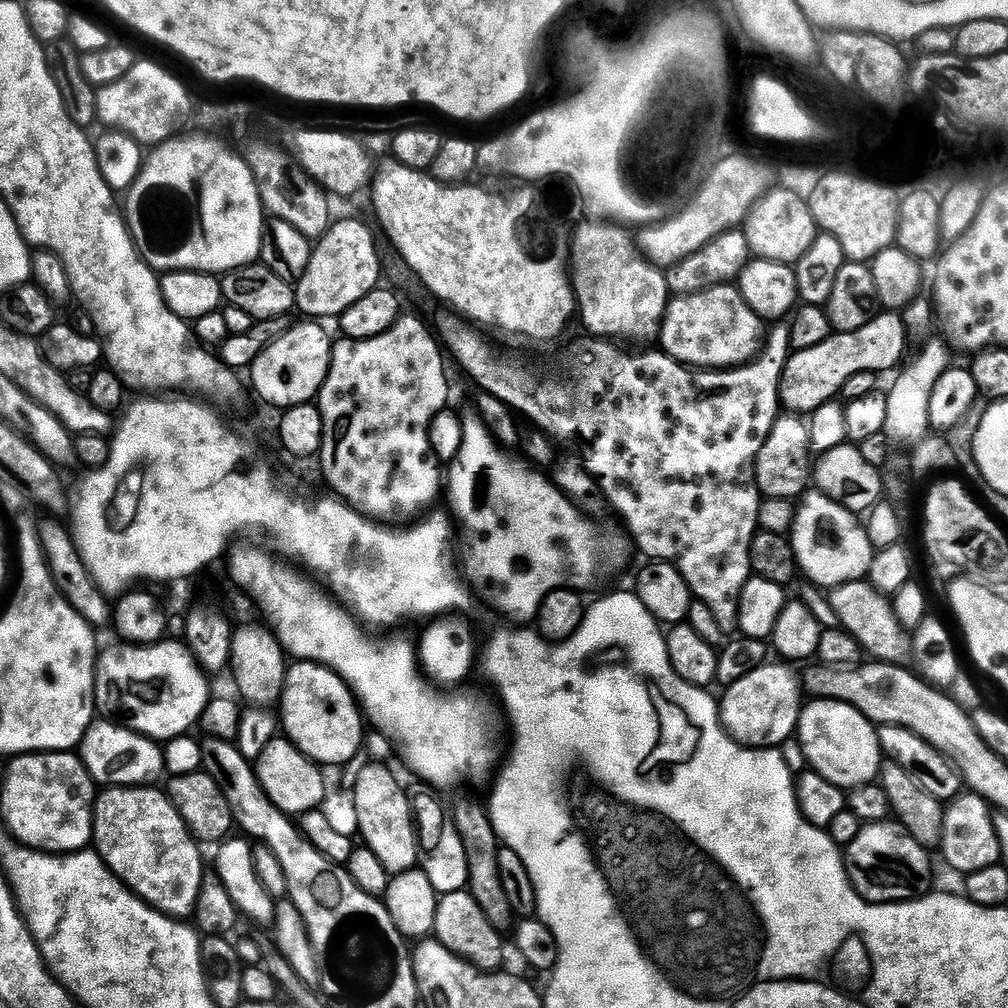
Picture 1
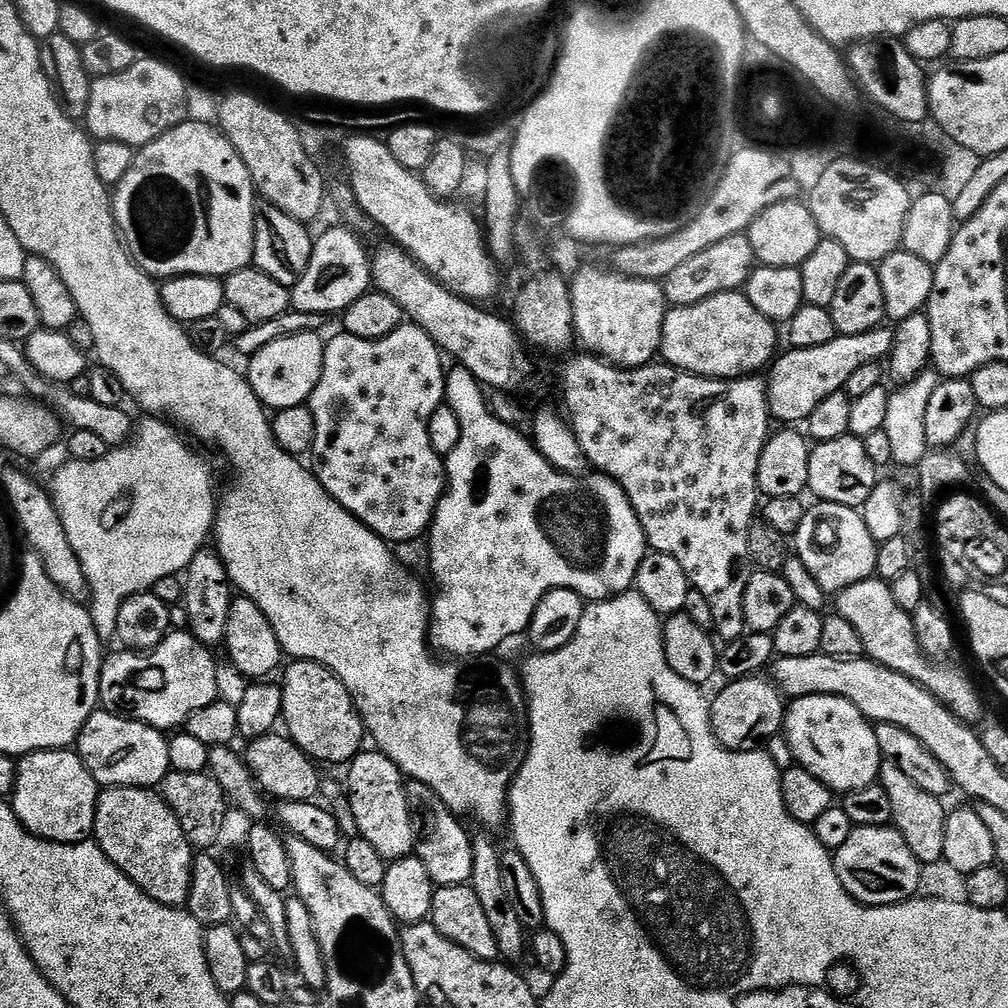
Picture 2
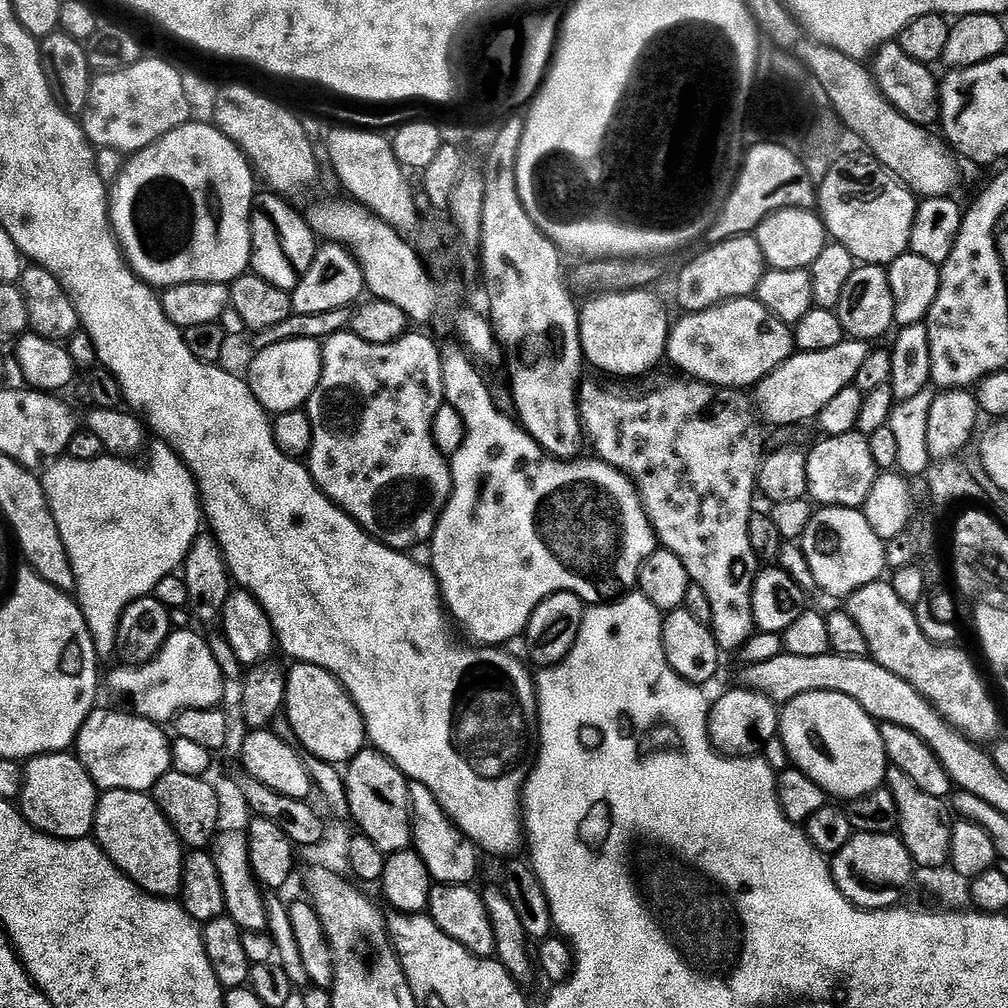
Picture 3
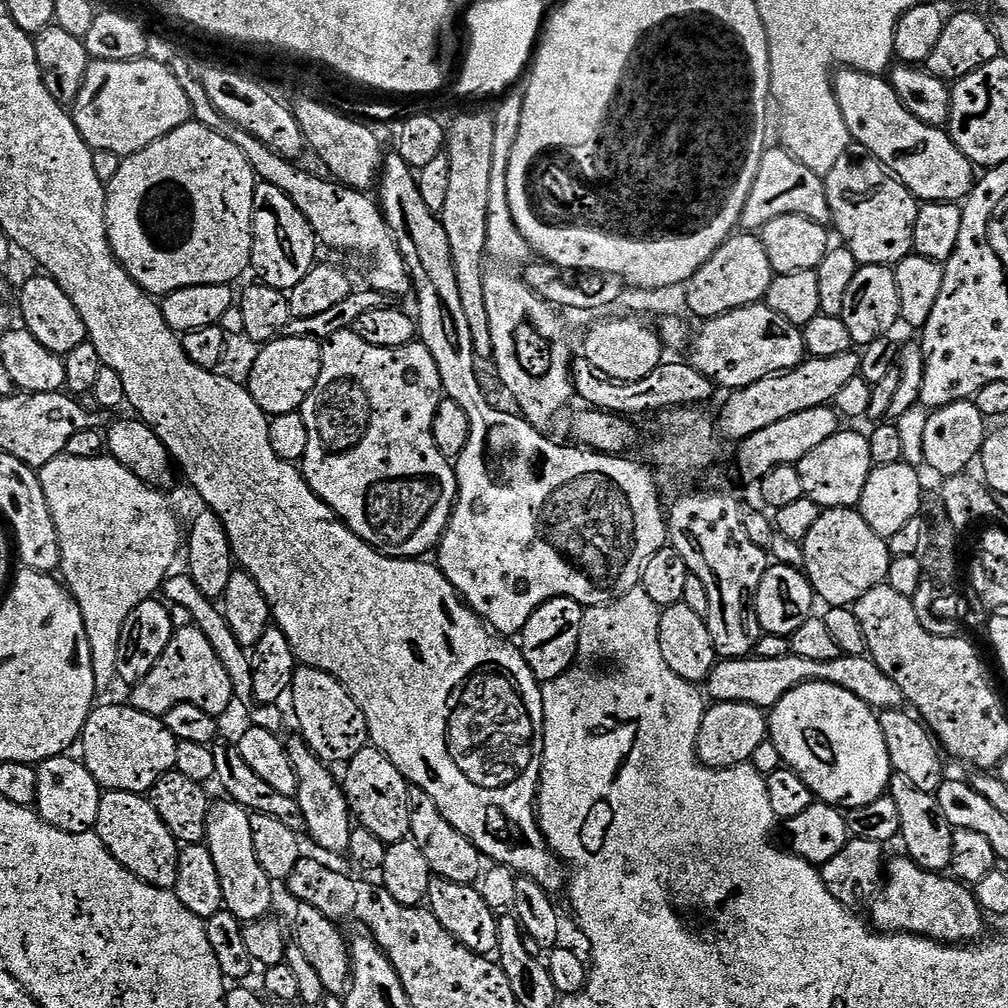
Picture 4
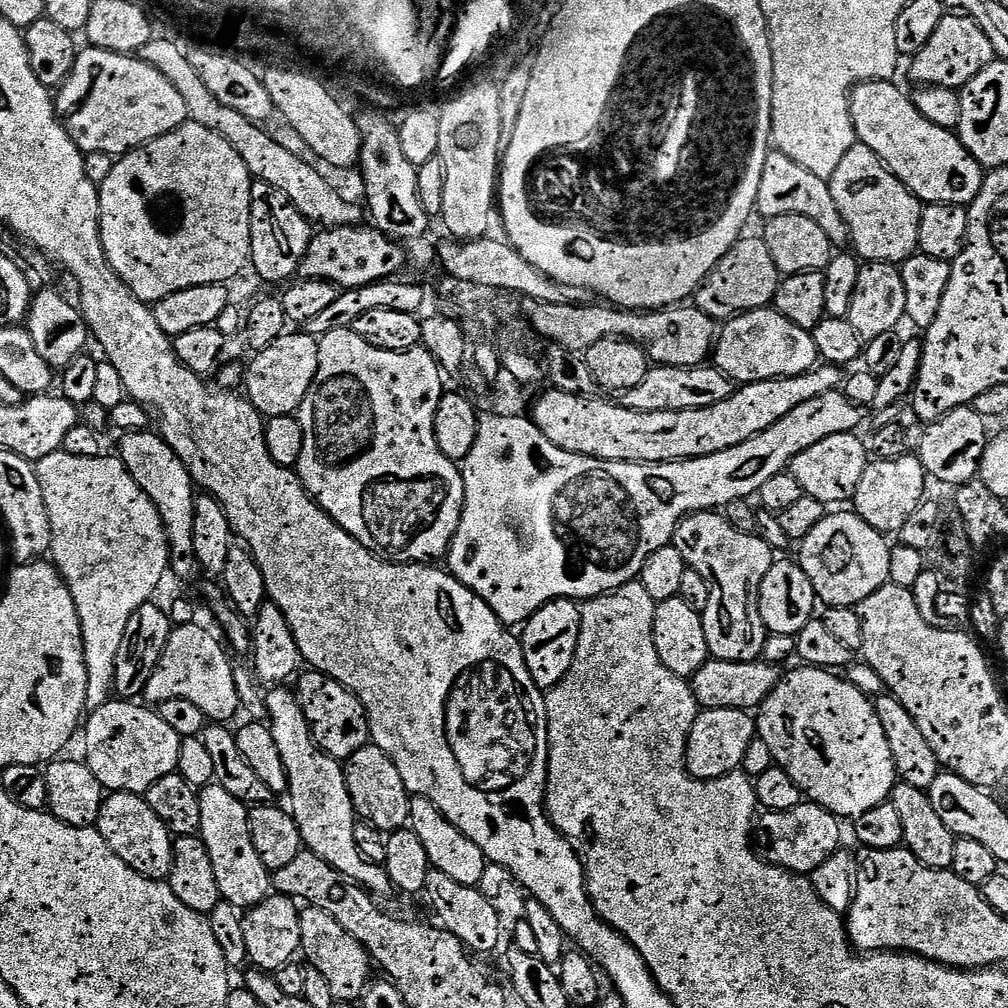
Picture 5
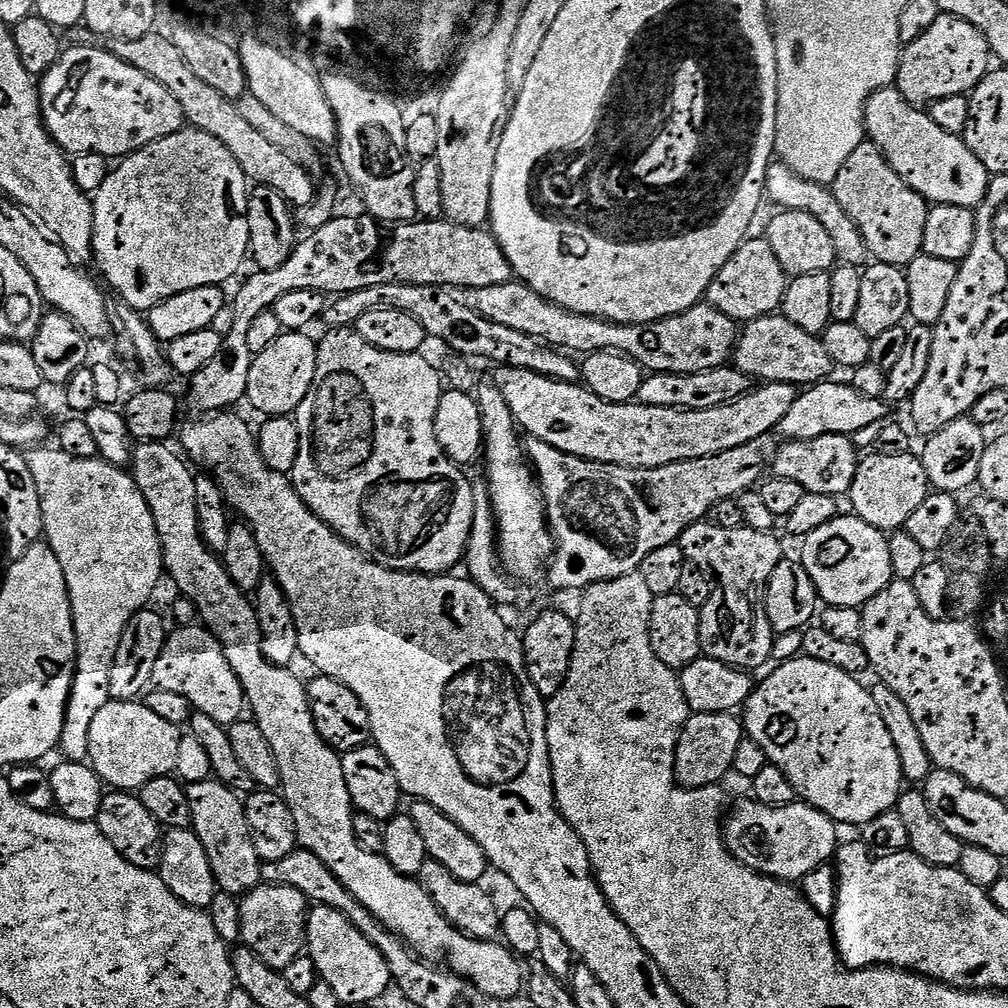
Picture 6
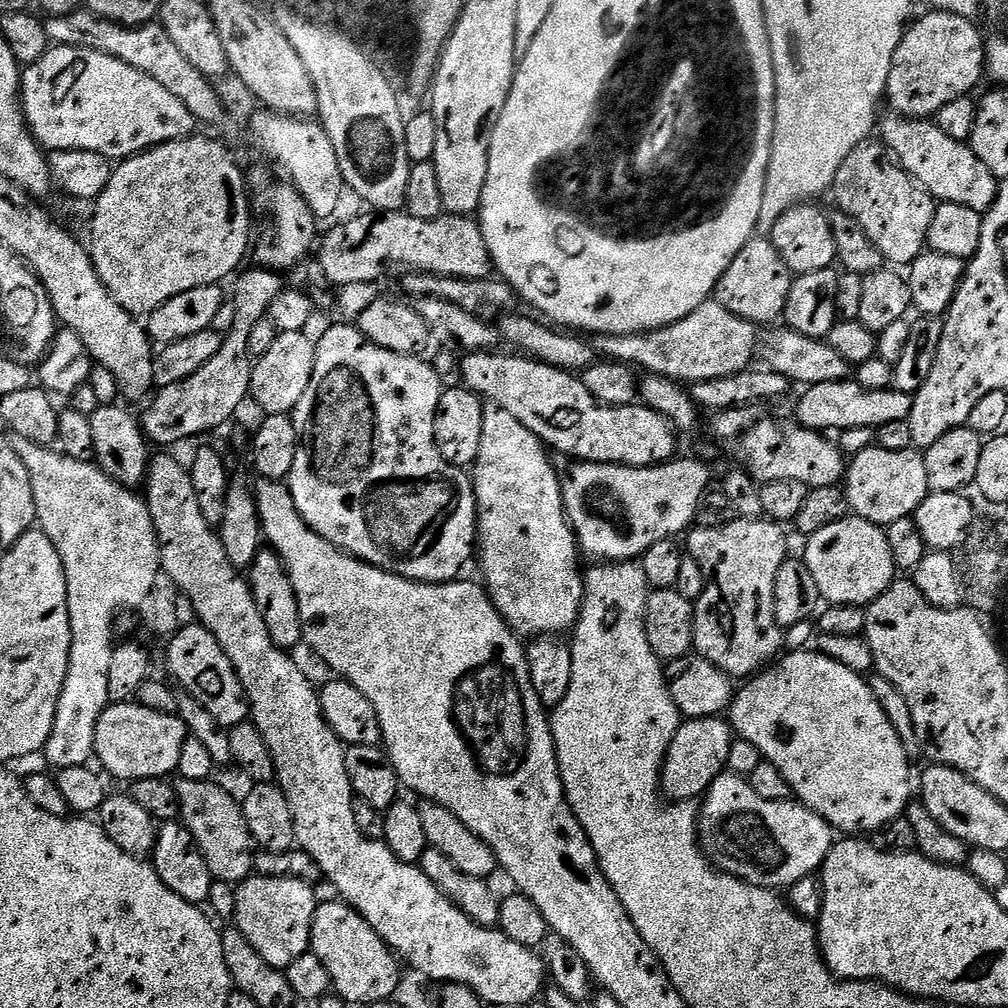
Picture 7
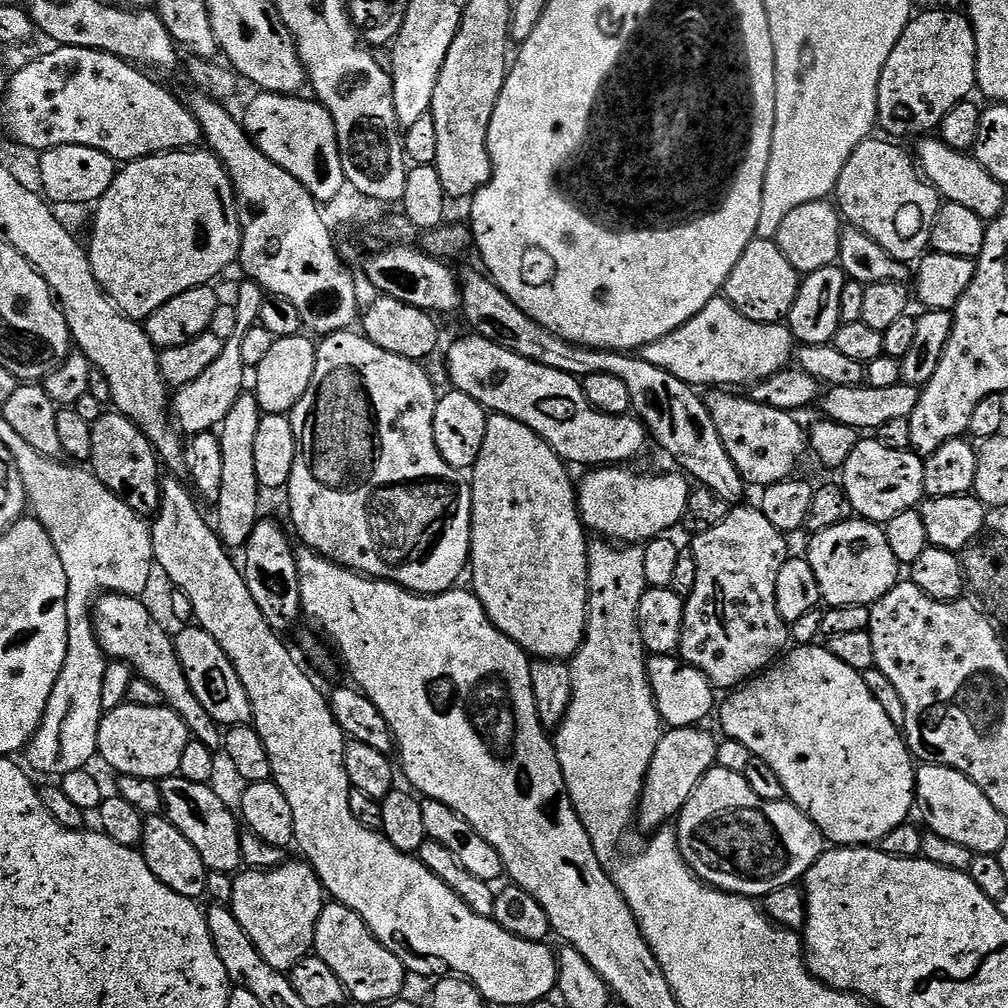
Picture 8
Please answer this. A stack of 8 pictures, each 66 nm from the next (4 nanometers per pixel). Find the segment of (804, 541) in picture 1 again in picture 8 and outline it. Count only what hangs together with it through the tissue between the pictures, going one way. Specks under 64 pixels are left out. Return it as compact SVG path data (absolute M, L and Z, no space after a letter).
M853 518L830 530L813 535L806 559L818 578L825 605L837 608L847 604L871 606L881 600L901 579L902 565L894 558L883 527L863 518Z

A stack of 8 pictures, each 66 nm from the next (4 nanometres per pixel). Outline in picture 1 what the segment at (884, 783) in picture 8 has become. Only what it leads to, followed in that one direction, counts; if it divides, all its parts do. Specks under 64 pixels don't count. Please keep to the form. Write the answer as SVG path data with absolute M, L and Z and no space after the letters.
M813 699L808 703L800 709L798 729L798 739L808 759L808 768L845 790L873 783L879 777L882 763L877 725L867 720L854 706L837 700Z

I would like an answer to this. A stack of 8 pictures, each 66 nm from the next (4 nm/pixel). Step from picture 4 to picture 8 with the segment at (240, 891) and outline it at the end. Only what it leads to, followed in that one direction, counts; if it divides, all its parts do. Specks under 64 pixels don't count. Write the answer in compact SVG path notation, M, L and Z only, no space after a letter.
M179 774L165 776L159 781L159 785L164 803L163 815L167 816L168 821L174 826L178 826L178 830L182 830L186 838L190 838L190 846L194 846L194 850L202 854L202 862L208 871L235 873L242 864L240 857L242 828L233 809L232 812L228 809L227 802L212 789L213 785L190 782Z

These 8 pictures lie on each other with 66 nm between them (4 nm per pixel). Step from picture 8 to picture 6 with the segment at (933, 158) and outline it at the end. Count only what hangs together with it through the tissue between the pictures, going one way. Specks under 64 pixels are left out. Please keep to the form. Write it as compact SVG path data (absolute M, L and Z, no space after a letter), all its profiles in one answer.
M894 86L880 88L864 107L867 139L878 146L886 162L929 205L949 204L977 209L986 198L990 173L968 149L963 139L938 126L927 111L906 102Z

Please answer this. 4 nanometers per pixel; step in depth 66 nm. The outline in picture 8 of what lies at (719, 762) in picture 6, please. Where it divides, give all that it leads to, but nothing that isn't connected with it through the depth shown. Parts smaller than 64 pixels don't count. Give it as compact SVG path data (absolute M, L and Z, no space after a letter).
M703 727L694 728L668 728L661 735L658 746L654 750L654 756L650 758L650 766L648 773L644 779L644 789L640 795L643 801L642 808L644 816L648 820L656 820L659 816L669 816L675 818L679 816L680 809L686 806L686 802L690 798L690 794L694 794L694 790L698 786L698 782L702 779L711 768L717 767L718 764L718 740L712 737L710 733L703 732Z

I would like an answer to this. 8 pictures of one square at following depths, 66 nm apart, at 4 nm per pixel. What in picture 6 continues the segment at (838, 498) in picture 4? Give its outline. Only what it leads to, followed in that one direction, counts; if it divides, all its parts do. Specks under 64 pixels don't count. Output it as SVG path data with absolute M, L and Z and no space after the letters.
M826 434L822 438L790 440L781 445L778 454L773 455L770 460L772 476L790 478L790 482L798 482L798 486L802 486L805 492L814 494L830 494L844 498L851 493L854 474L861 462L858 449L852 443L852 437Z

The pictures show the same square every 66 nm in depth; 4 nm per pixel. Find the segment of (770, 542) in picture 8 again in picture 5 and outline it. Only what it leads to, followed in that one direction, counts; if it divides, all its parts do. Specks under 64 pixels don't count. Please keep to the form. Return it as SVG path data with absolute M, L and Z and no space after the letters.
M719 511L694 512L685 516L676 527L674 543L682 550L682 558L689 568L698 570L698 574L710 578L710 598L706 610L702 614L702 631L706 638L708 655L713 660L726 662L750 662L763 657L764 643L770 640L768 627L762 622L760 613L760 587L762 578L766 578L766 570L774 563L774 549L759 534L738 530Z

